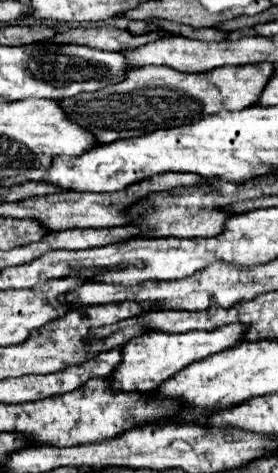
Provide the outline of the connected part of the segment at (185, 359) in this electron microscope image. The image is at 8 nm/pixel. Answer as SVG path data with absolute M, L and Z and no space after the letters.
M222 326L220 330L194 330L186 334L168 334L168 332L150 332L140 338L134 338L132 342L124 344L124 358L120 366L110 376L114 390L126 390L126 392L152 392L168 378L176 376L180 370L190 366L192 362L200 362L216 352L228 350L236 344L240 344L240 338L244 338L242 326Z

